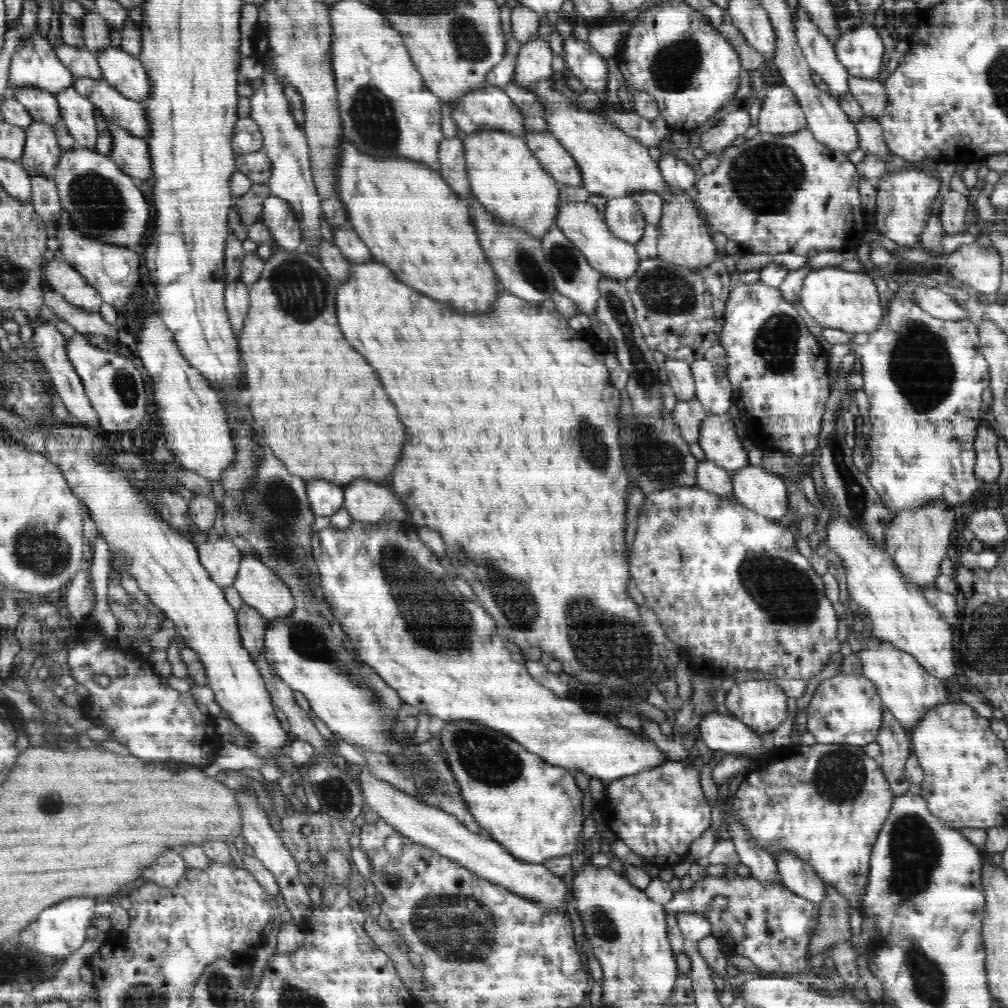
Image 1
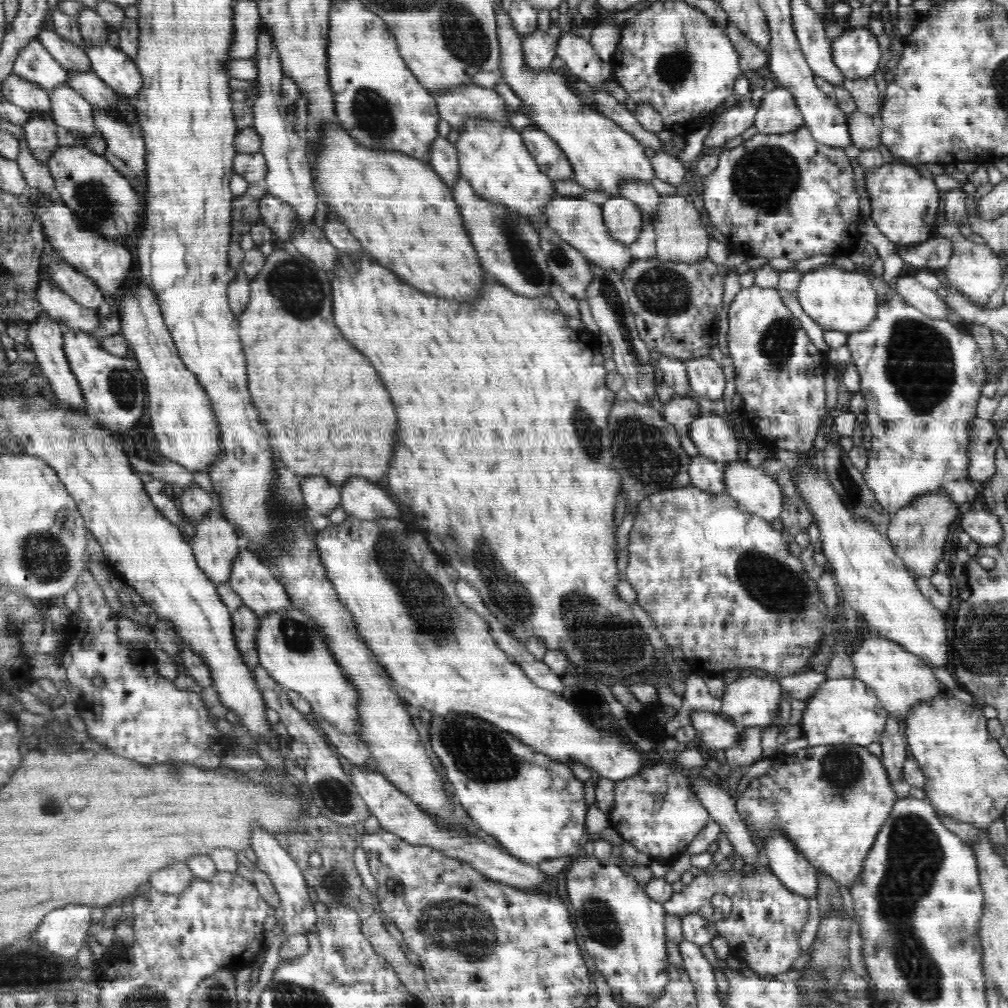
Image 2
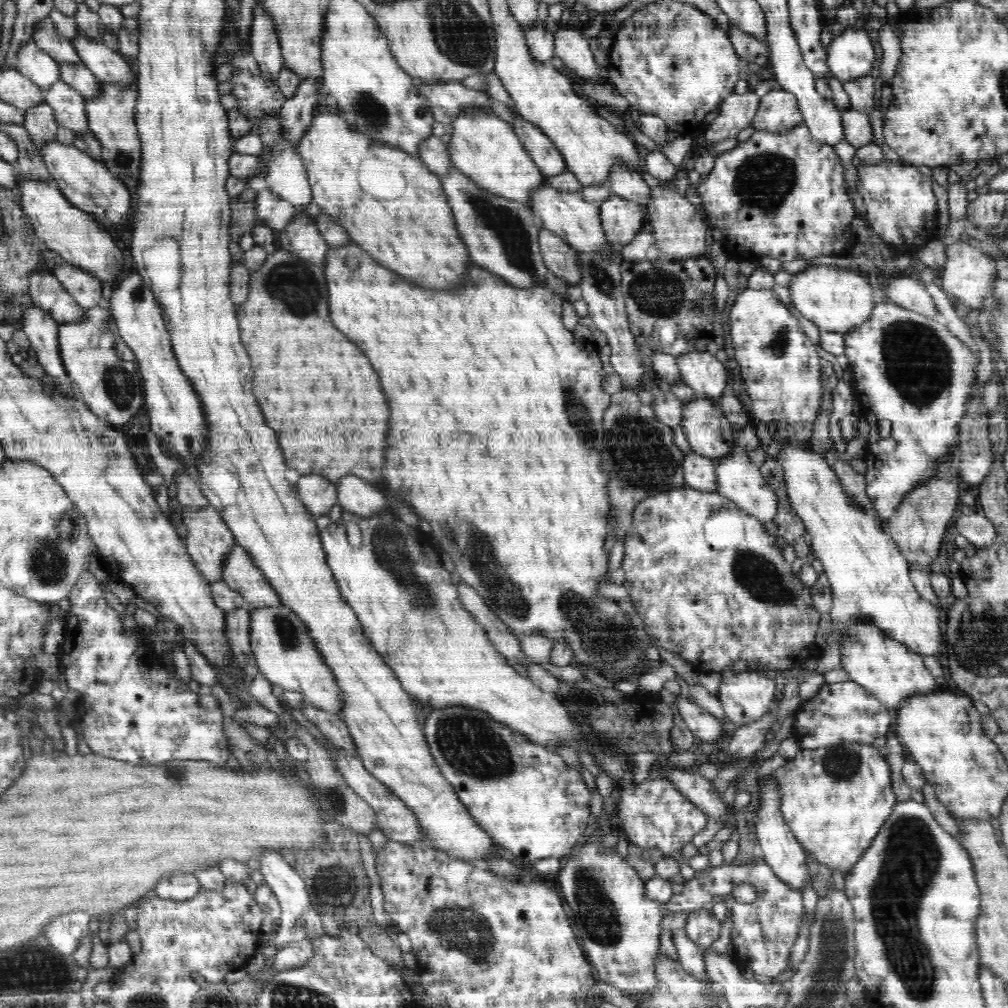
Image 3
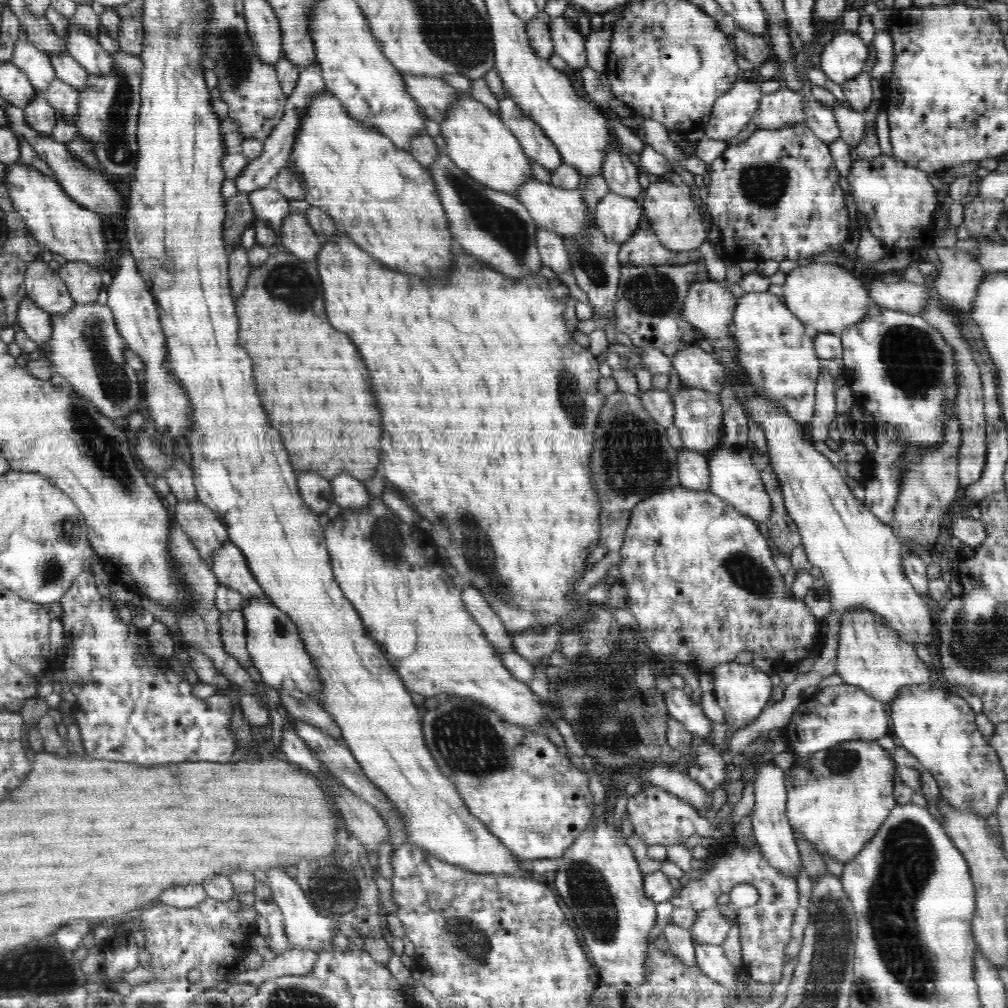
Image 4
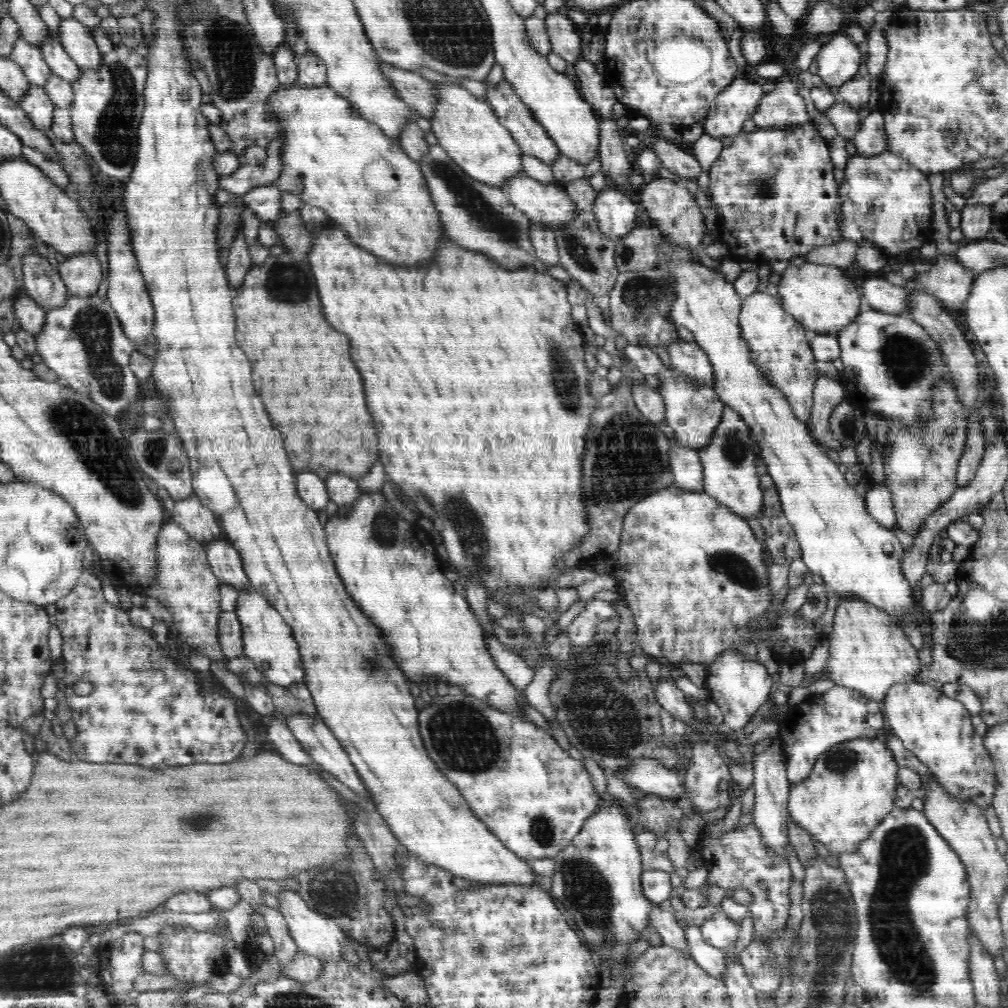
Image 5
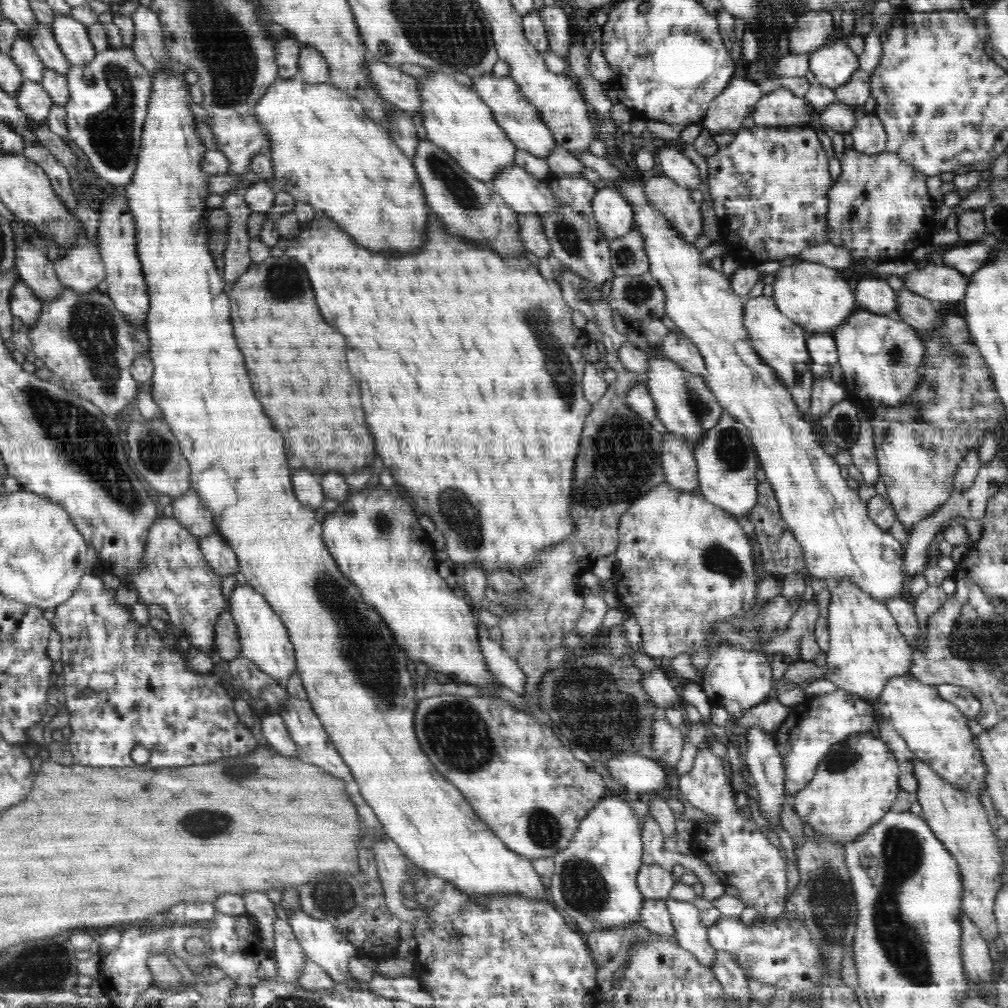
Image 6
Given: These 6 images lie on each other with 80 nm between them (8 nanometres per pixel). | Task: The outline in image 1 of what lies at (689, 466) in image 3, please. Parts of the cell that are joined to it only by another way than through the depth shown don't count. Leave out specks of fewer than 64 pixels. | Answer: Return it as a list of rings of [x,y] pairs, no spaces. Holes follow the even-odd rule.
[[[708,460],[696,466],[696,486],[723,497],[733,499],[732,473]]]

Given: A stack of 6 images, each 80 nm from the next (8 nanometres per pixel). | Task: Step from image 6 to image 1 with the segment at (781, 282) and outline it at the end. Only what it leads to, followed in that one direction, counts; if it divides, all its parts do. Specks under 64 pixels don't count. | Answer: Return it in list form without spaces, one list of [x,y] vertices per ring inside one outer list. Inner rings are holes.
[[[841,266],[820,268],[806,275],[800,291],[799,302],[822,328],[836,328],[852,334],[872,333],[880,326],[884,312],[882,311],[883,300],[880,298],[881,294],[878,293],[879,288],[873,283],[874,277],[872,273],[846,272]]]

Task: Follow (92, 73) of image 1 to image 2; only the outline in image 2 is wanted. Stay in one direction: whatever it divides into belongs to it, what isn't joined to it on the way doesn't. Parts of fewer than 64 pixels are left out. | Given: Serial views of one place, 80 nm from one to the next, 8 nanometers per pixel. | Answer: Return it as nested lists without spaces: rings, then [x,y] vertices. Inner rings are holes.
[[[50,20],[43,21],[43,28],[37,38],[41,45],[55,58],[66,70],[84,72],[91,71],[91,62],[85,49],[64,40],[56,33]]]

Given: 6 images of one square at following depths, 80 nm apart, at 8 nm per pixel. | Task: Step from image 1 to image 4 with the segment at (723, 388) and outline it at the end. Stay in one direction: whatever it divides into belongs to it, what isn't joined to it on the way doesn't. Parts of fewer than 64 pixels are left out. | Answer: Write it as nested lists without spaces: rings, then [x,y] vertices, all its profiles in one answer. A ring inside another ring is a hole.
[[[704,345],[679,348],[673,353],[672,366],[681,384],[716,393],[724,388],[726,376],[723,366]]]

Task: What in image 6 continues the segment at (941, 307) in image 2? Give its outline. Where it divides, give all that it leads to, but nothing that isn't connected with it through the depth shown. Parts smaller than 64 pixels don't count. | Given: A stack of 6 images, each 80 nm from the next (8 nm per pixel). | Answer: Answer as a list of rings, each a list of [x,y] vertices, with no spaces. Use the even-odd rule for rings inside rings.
[[[864,278],[855,289],[855,302],[859,309],[876,314],[893,314],[896,308],[896,290],[887,283],[887,278]]]

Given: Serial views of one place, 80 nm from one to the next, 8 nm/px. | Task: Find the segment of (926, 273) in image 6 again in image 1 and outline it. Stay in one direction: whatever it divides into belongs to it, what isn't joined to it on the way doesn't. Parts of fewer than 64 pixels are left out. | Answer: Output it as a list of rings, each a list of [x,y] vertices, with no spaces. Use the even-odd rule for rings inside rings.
[[[977,242],[959,246],[945,262],[950,276],[971,288],[976,296],[997,292],[1001,284],[1002,257],[994,249],[986,250]]]

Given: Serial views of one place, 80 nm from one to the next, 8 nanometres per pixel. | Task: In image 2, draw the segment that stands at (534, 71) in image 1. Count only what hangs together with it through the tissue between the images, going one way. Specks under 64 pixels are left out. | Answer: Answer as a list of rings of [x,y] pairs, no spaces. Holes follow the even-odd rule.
[[[536,29],[530,34],[522,36],[522,51],[526,67],[532,71],[548,71],[552,60],[556,58],[557,42],[548,33]]]

